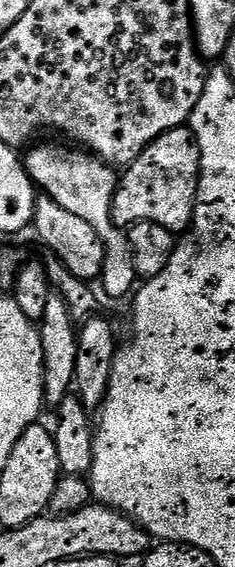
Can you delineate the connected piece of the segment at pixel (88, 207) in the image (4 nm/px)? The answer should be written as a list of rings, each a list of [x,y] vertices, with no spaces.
[[[35,145],[29,151],[31,154],[25,155],[24,158],[30,181],[45,197],[54,198],[56,204],[60,204],[60,208],[80,216],[80,220],[88,220],[88,224],[96,228],[100,240],[106,246],[106,264],[102,269],[100,285],[106,289],[110,298],[129,299],[135,293],[139,277],[134,267],[134,257],[127,235],[112,220],[112,204],[114,193],[118,191],[119,179],[115,167],[82,148],[71,148],[69,145],[37,146]]]

